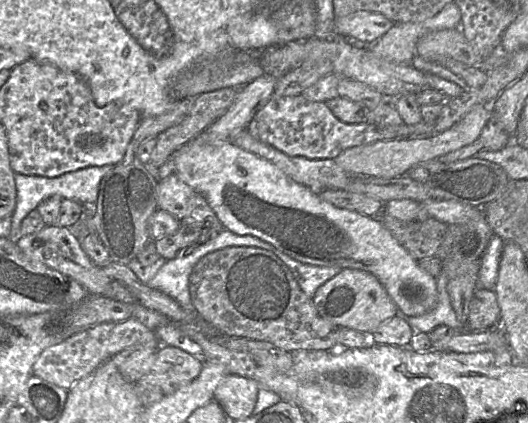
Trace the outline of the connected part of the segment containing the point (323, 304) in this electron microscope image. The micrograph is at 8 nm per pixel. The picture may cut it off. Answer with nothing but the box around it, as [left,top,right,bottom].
[312,269,398,333]

